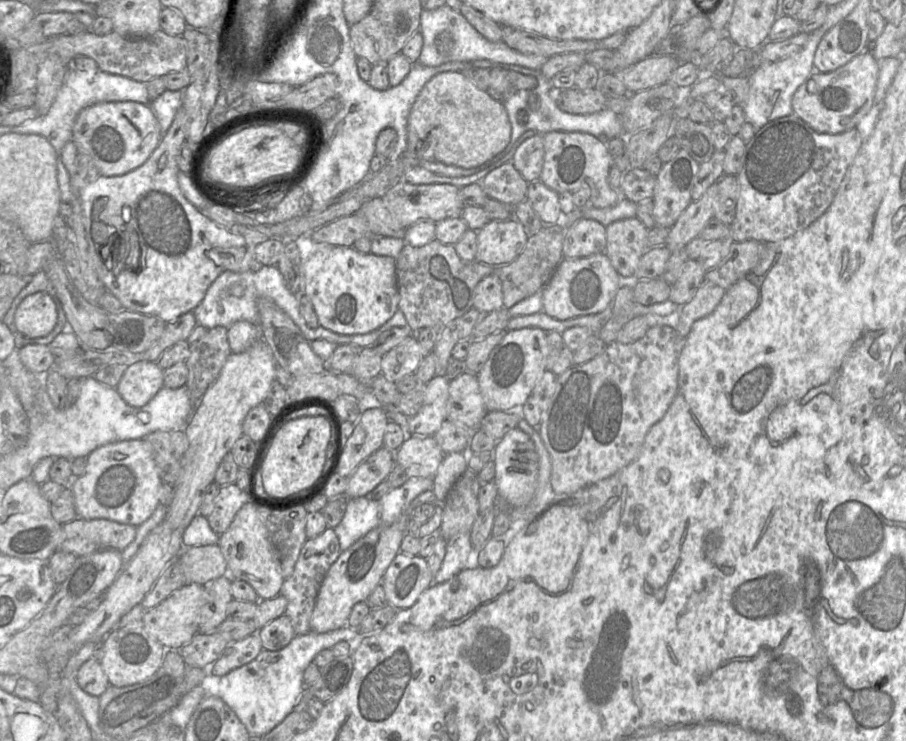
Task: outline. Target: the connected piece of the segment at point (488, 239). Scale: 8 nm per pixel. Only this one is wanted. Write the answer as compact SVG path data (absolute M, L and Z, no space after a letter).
M516 219L490 220L477 231L475 261L506 266L523 251L529 233Z

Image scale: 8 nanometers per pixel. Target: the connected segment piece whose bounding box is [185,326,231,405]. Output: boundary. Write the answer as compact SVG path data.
M217 326L208 329L198 341L190 344L186 387L195 405L215 382L231 354L228 328Z

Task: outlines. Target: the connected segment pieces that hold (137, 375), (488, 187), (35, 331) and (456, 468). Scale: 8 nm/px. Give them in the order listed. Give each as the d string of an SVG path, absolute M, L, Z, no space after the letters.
M130 361L116 390L131 407L146 405L164 387L164 370L157 362Z
M511 162L492 170L477 183L489 198L513 207L527 199L528 182Z
M46 292L27 296L17 307L14 324L25 338L41 338L57 325L58 311L53 298Z
M467 452L445 454L436 474L433 476L432 491L438 503L444 502L453 484L468 468L467 460Z

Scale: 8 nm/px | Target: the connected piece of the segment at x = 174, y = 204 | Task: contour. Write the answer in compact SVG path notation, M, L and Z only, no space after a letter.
M180 107L170 128L143 165L121 176L100 176L80 191L88 261L104 282L106 292L114 295L124 310L155 316L166 323L193 311L222 272L247 272L254 259L255 245L251 241L220 227L183 196L177 180L176 157L187 141L188 132L189 120Z

